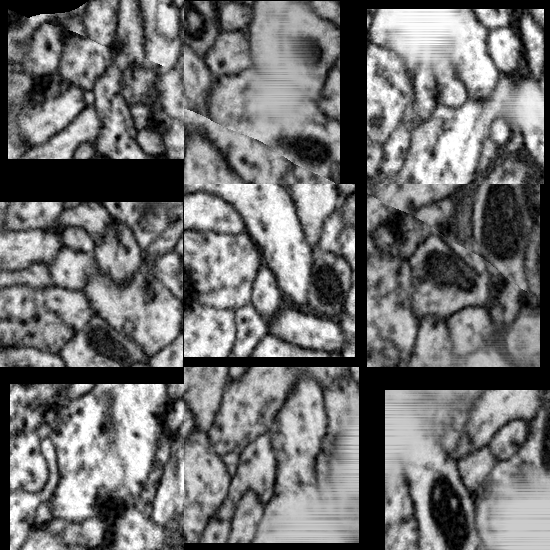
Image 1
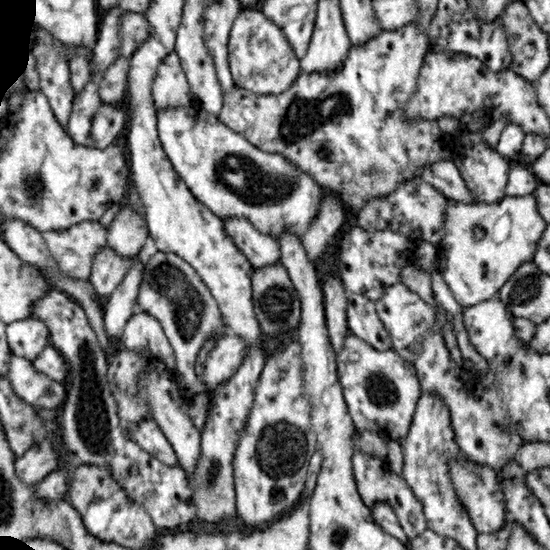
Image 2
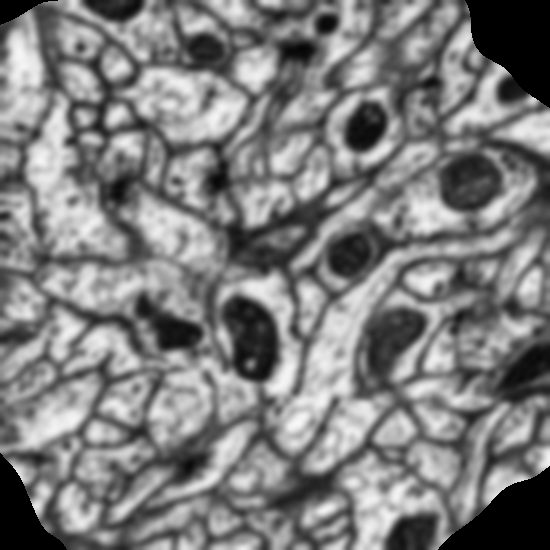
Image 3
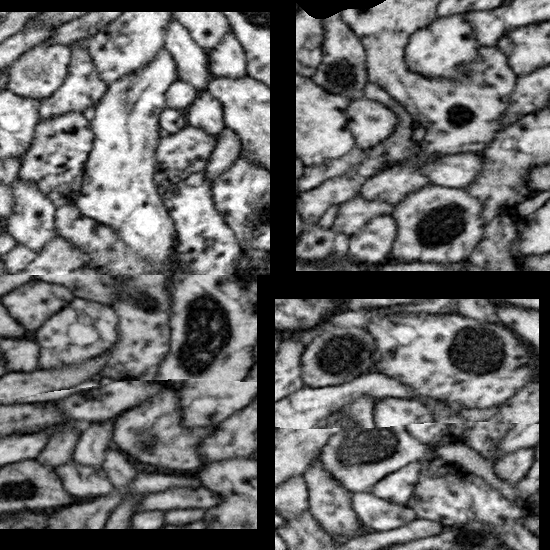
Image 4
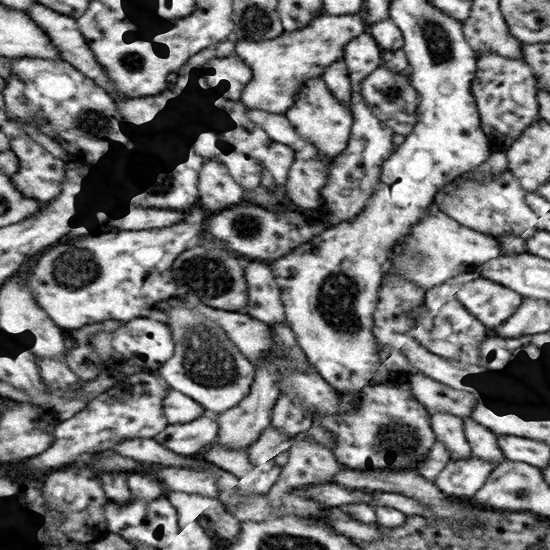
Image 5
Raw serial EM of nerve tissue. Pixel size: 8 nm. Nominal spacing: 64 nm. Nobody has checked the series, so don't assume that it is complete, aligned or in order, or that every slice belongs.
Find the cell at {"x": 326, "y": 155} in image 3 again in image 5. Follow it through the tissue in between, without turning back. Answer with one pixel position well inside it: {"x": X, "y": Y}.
{"x": 216, "y": 190}

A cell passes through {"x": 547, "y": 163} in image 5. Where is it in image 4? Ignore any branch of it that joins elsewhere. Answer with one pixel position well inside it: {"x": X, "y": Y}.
{"x": 33, "y": 224}

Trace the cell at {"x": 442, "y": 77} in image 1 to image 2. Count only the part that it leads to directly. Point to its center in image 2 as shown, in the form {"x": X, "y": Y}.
{"x": 170, "y": 89}

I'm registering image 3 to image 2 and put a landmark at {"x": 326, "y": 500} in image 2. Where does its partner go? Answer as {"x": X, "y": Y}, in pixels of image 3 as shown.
{"x": 491, "y": 116}

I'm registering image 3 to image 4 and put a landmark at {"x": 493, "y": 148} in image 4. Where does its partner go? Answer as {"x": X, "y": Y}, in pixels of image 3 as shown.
{"x": 370, "y": 36}

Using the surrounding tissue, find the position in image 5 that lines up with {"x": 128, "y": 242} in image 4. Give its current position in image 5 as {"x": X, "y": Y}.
{"x": 434, "y": 186}

